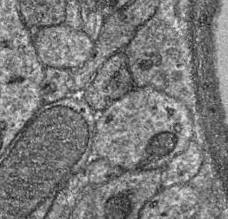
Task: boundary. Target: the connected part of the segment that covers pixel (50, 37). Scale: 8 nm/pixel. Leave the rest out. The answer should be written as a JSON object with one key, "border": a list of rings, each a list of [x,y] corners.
{"border":[[[65,23],[37,29],[32,41],[43,66],[70,71],[80,67],[94,47],[94,41],[82,29],[73,29]]]}

